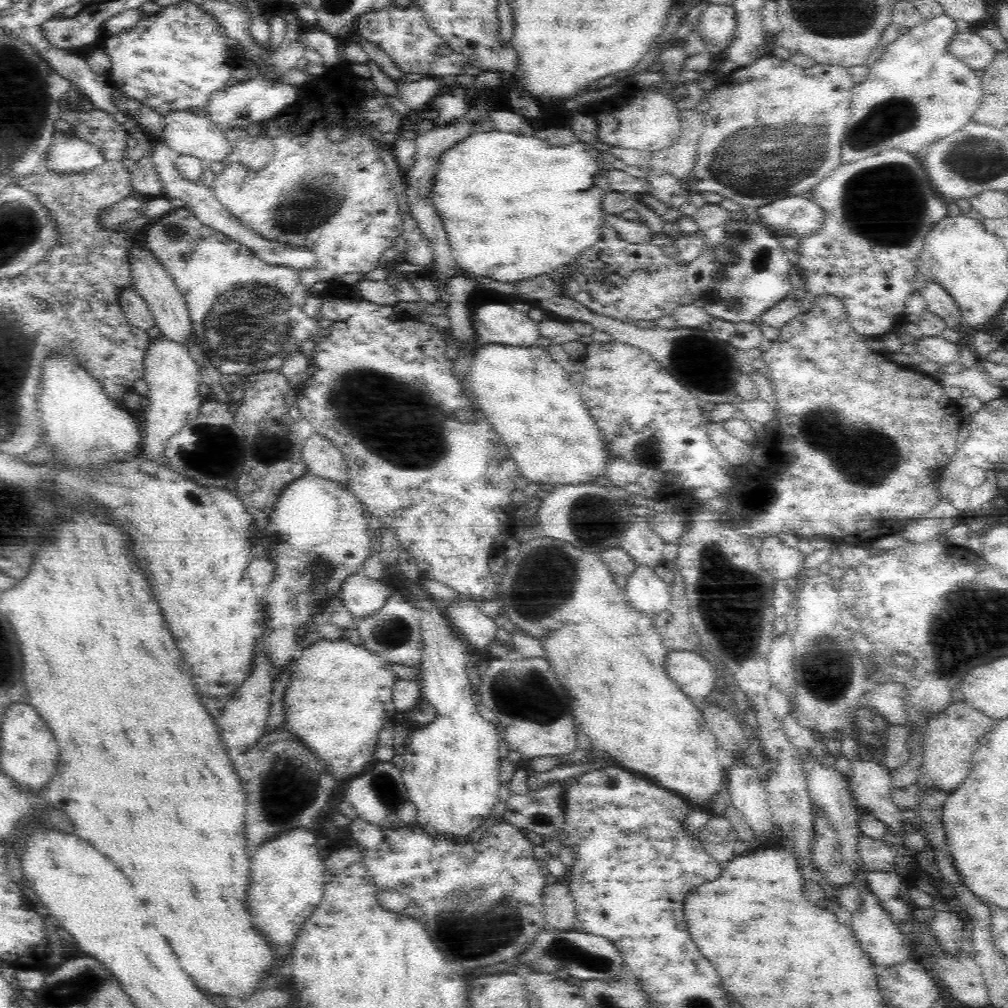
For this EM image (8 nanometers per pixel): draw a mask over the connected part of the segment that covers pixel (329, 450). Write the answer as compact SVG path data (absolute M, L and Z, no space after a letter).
M309 433L301 439L301 443L302 461L306 464L307 474L348 486L350 480L348 466L342 452L330 438Z

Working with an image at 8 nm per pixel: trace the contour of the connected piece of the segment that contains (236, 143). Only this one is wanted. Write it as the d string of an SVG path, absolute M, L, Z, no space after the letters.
M267 134L242 135L233 140L233 149L227 162L242 163L247 171L259 171L272 162L274 155L274 143Z

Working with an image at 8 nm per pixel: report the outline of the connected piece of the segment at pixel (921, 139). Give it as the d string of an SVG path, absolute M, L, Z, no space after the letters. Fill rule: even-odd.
M944 13L906 29L894 42L877 51L868 65L868 77L853 88L849 123L841 144L844 163L853 163L892 149L920 156L924 151L922 148L954 134L972 121L983 97L980 72L961 63L948 48L952 36L961 29L962 25L956 19Z

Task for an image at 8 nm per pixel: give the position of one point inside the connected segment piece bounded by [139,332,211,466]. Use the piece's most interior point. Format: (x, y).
(172, 389)

